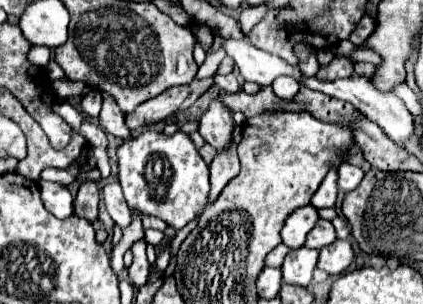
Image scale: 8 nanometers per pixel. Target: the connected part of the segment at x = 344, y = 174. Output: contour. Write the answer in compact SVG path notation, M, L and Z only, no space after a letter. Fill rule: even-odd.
M342 163L338 167L338 187L342 191L352 191L358 187L358 183L362 181L364 171L360 167L354 167L350 163Z

